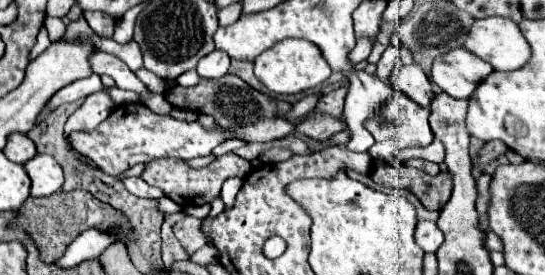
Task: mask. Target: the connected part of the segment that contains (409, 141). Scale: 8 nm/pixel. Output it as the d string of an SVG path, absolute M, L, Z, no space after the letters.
M394 91L394 99L380 109L380 117L396 125L396 133L390 141L374 143L370 147L372 159L388 159L396 151L406 147L426 147L432 143L434 135L428 125L430 109L420 107L400 91Z

